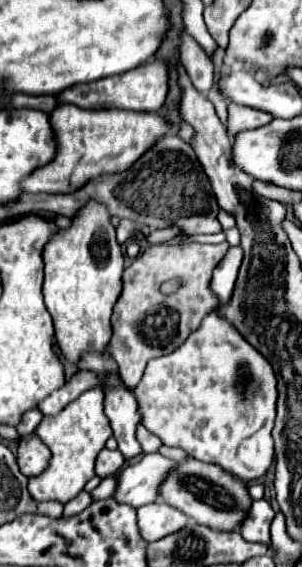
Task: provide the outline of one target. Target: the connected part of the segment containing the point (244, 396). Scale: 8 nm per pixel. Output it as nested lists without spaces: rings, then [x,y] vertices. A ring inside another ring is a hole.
[[[213,311],[177,351],[147,363],[141,383],[135,387],[135,399],[143,417],[143,425],[155,433],[163,445],[179,447],[199,461],[219,465],[221,469],[237,475],[237,479],[247,483],[263,477],[273,463],[275,453],[271,429],[277,403],[275,383],[277,381],[271,363],[265,361],[255,347],[243,341],[227,319]]]

